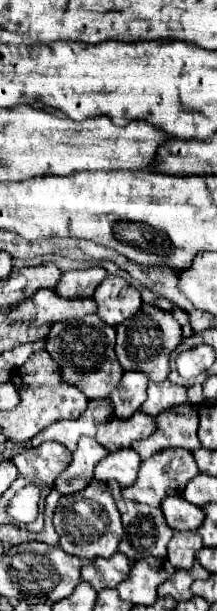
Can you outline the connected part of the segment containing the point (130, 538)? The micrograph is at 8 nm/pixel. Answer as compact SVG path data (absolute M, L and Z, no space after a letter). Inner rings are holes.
M108 483L112 495L114 495L114 501L116 501L116 507L122 515L122 523L124 523L124 537L118 545L118 551L124 553L130 561L138 561L138 559L144 559L148 555L152 557L166 557L166 551L168 551L168 541L172 539L174 531L168 527L162 511L158 507L150 507L150 505L142 505L142 503L134 503L134 501L128 501L122 497L122 487L118 483Z

